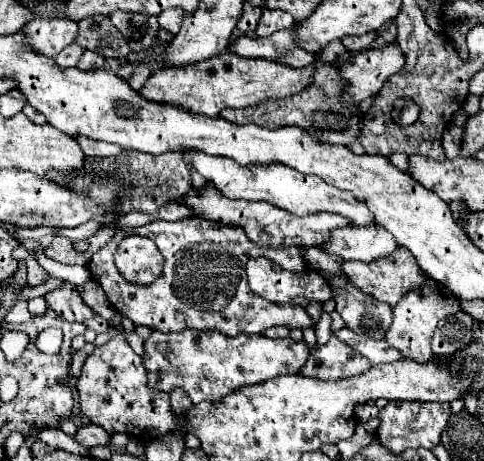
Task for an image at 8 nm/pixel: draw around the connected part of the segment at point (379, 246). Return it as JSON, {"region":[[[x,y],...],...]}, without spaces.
{"region":[[[371,225],[371,227],[365,227],[365,229],[341,227],[341,229],[329,231],[329,239],[321,247],[325,247],[325,251],[329,255],[341,257],[345,261],[365,261],[365,263],[369,263],[369,261],[375,261],[379,257],[387,257],[389,253],[393,253],[397,249],[397,241],[381,225]]]}

